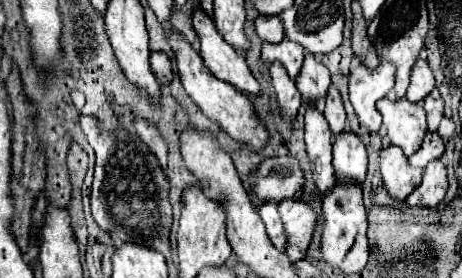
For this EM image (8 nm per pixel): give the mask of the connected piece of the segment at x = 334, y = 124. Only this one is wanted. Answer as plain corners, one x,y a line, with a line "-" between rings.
333,87
327,93
323,115
325,115
325,119
327,119
333,135
339,135
339,133
345,131
345,109
343,109
343,103
341,103
339,93

